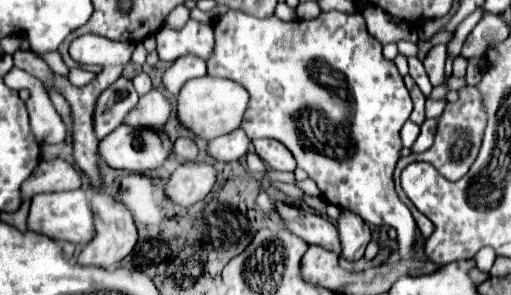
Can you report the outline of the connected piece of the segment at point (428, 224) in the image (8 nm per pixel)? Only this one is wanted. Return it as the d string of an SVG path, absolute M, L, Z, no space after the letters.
M463 86L459 92L457 92L457 100L455 102L449 102L443 110L443 114L439 116L439 124L437 124L437 132L435 132L435 142L429 150L425 150L423 154L411 154L407 158L401 158L399 164L395 166L395 172L393 172L393 180L395 180L395 188L397 188L397 194L399 198L405 202L405 205L410 209L413 218L415 218L415 224L421 232L423 238L429 238L433 234L433 222L427 218L427 216L421 214L415 208L410 200L405 198L401 186L399 186L399 176L401 176L401 170L411 164L411 162L429 162L433 164L439 174L443 174L445 178L449 180L459 180L461 176L467 174L467 170L471 168L471 164L475 162L477 158L477 152L481 148L481 138L483 138L483 128L487 126L487 112L483 112L483 98L479 94L479 90L475 86Z

